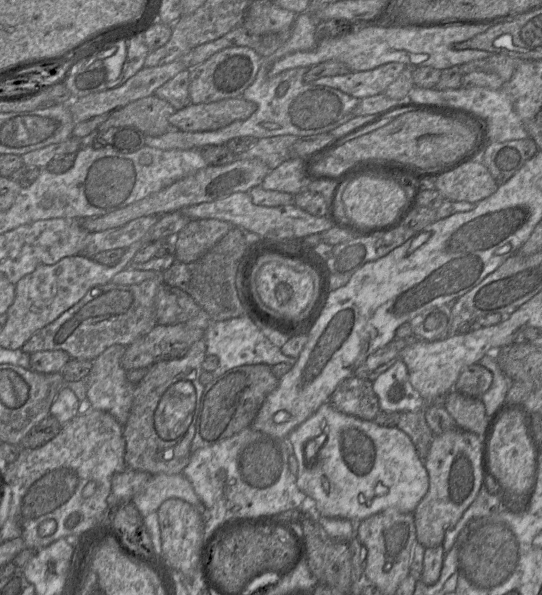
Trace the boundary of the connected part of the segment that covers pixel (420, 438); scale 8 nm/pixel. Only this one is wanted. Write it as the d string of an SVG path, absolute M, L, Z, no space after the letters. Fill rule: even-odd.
M425 408L414 412L379 411L374 422L384 427L397 427L407 434L424 462L435 437L425 419Z

